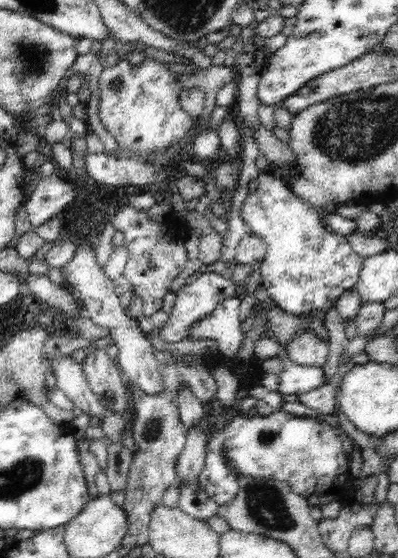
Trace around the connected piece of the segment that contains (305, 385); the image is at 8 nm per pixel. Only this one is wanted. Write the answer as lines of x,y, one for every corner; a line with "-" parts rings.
287,354
283,356
285,362
285,370
279,377
279,393
283,395
298,395
304,392
311,392
315,388
319,388
325,382
325,371
323,367
300,365
296,362
291,362
287,358

